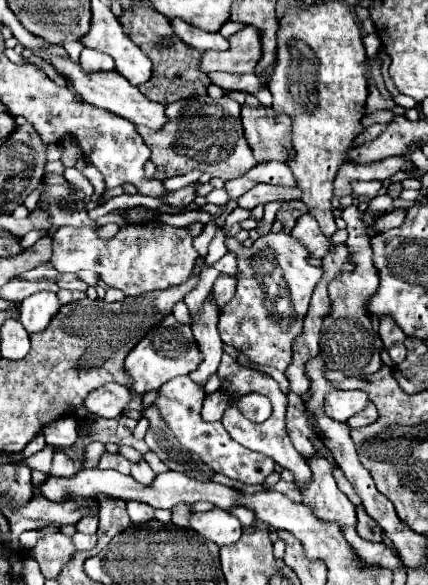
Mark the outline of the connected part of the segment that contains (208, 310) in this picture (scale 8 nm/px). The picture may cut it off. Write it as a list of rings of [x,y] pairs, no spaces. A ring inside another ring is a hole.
[[[206,298],[200,316],[196,320],[192,320],[192,332],[194,332],[196,344],[200,346],[202,362],[188,376],[198,386],[204,386],[208,382],[208,378],[218,370],[218,364],[222,358],[222,340],[220,340],[220,334],[216,330],[218,314],[220,314],[220,310],[216,306],[212,306],[212,302]]]

